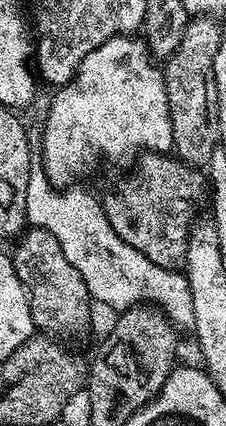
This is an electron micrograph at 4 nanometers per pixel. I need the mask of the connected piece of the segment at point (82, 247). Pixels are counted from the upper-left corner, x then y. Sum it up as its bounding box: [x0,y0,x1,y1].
[25,165,194,327]

